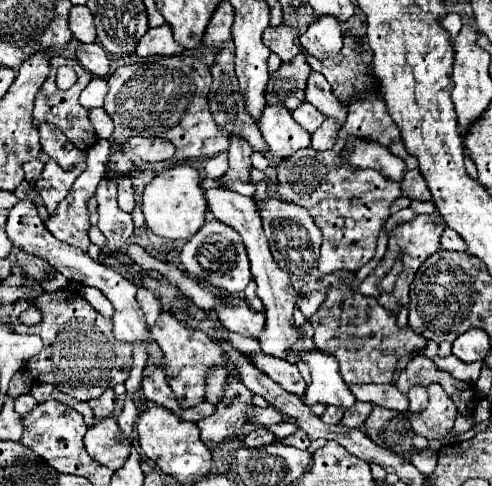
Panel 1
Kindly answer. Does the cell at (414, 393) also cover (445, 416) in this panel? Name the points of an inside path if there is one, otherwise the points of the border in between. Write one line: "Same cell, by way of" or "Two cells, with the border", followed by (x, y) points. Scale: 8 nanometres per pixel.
Two cells, with the border (409, 410), (413, 413), (418, 413), (424, 411), (427, 408), (429, 400), (427, 387)

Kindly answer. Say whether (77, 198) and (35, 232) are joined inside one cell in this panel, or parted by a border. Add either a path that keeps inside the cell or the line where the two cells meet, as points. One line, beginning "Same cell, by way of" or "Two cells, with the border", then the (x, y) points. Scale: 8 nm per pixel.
Two cells, with the border (44, 223), (49, 233), (52, 233), (59, 241), (64, 241), (67, 245), (72, 245), (73, 247), (80, 247), (84, 252), (87, 252)

